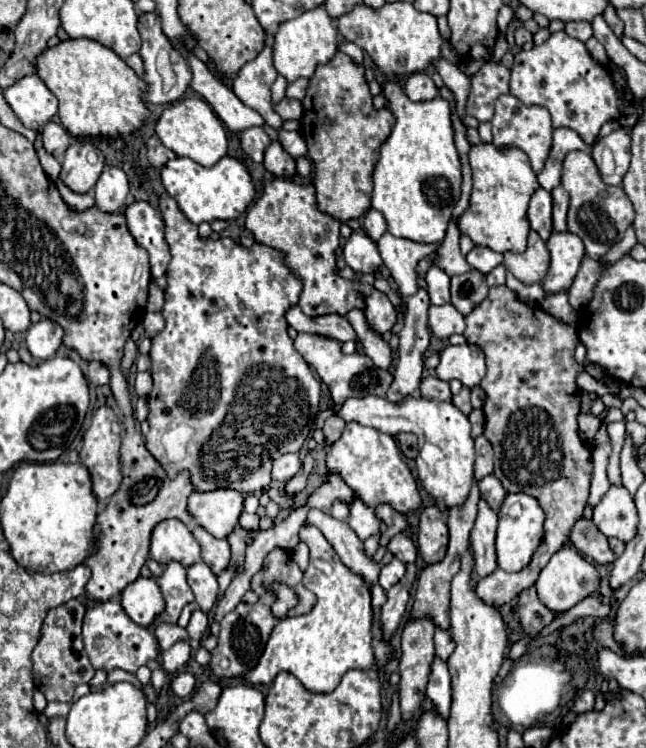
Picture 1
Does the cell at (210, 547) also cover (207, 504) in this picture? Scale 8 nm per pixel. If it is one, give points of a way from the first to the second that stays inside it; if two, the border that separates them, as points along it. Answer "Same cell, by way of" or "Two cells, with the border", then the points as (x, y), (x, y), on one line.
Two cells, with the border (196, 524), (199, 524), (201, 527), (204, 527), (209, 533), (211, 533), (211, 535), (213, 535), (213, 537), (216, 537), (220, 540), (226, 540)

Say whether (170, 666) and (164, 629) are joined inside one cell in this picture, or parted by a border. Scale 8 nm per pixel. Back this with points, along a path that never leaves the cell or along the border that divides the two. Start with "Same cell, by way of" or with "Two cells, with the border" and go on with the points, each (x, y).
Two cells, with the border (161, 651), (170, 649), (173, 645), (175, 645), (176, 642), (188, 640)

